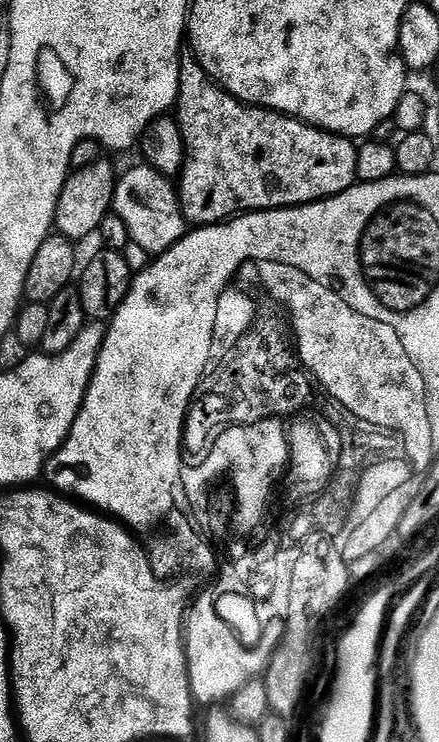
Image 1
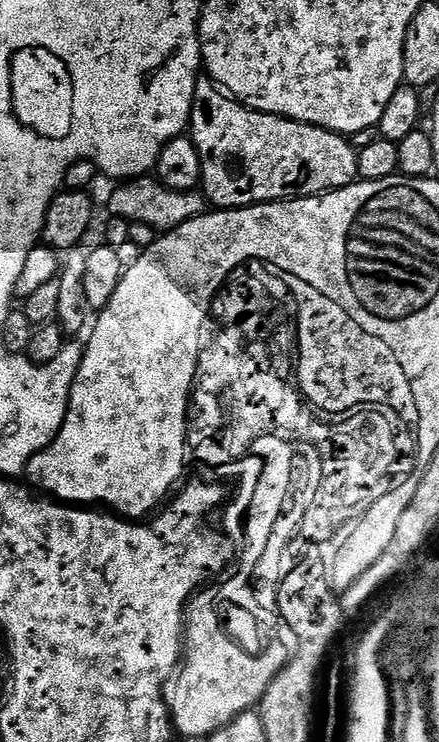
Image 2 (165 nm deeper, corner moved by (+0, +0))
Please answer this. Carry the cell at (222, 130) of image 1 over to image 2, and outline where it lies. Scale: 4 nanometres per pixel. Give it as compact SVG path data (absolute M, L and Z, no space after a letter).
M211 78L196 81L190 139L202 158L202 192L207 197L207 203L216 210L251 208L254 204L319 196L336 188L344 188L357 179L357 149L351 148L341 133L315 128L313 124L300 124L297 120L287 120L285 116L255 112L221 90Z

